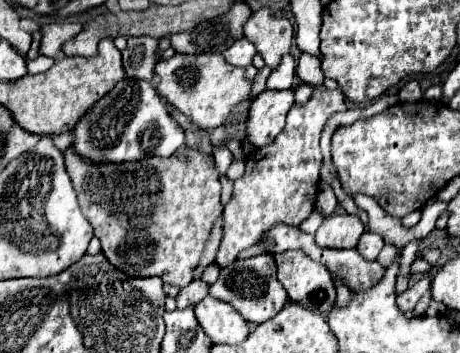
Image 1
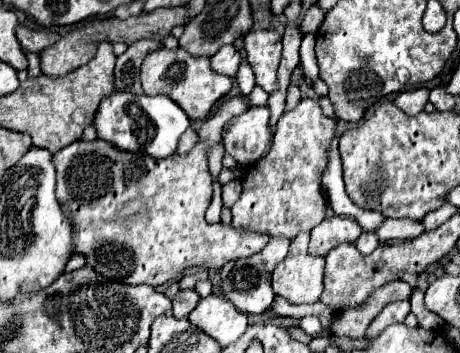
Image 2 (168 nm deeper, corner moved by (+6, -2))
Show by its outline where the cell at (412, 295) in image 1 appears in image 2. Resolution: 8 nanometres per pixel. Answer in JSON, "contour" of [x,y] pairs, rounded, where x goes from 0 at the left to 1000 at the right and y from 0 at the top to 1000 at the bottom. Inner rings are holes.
{"contour":[[[865,850],[843,861],[800,924],[796,946],[804,952],[822,952],[843,918],[861,918],[861,912],[878,912],[878,901],[891,890],[891,850]]]}

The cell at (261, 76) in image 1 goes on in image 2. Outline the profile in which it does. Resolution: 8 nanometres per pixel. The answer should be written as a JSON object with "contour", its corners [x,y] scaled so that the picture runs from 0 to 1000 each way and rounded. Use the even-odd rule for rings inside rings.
{"contour":[[[539,272],[491,283],[430,368],[435,402],[396,442],[335,453],[265,431],[222,397],[170,397],[122,431],[122,561],[161,640],[165,714],[178,714],[191,748],[239,793],[326,810],[352,810],[426,759],[483,759],[500,737],[565,714],[587,669],[504,635],[452,635],[443,618],[465,544],[448,425],[483,397],[487,351],[539,306]]]}

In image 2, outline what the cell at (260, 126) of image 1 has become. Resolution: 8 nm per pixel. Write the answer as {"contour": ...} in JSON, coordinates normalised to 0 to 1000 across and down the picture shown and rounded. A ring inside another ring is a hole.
{"contour":[[[543,300],[526,329],[487,357],[483,397],[491,431],[517,453],[522,470],[552,465],[587,414],[587,306]]]}

